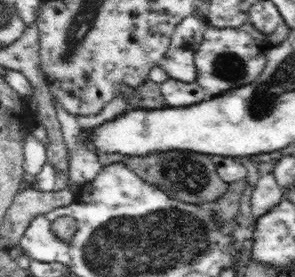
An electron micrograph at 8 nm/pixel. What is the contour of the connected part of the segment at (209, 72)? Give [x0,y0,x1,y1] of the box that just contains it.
[195,22,272,96]

